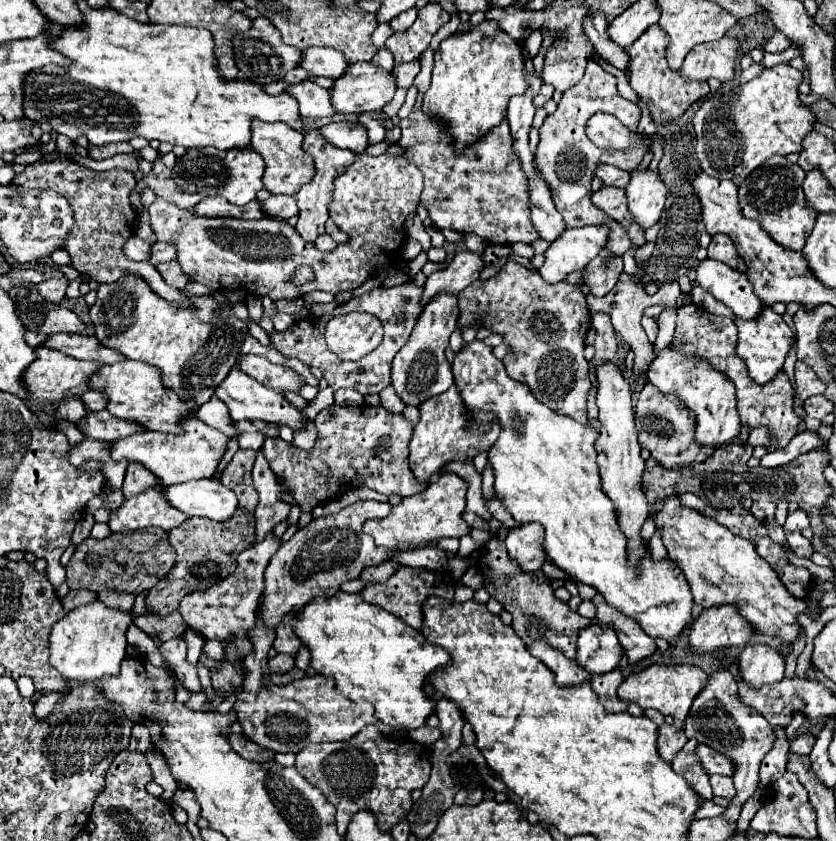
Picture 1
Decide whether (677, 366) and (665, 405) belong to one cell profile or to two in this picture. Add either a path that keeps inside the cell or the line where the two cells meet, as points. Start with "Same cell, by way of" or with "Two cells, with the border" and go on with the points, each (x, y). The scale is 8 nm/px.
Two cells, with the border (649, 382), (655, 385), (662, 393), (678, 397), (691, 412), (694, 412), (694, 443), (701, 445), (703, 448), (714, 448), (715, 450)

